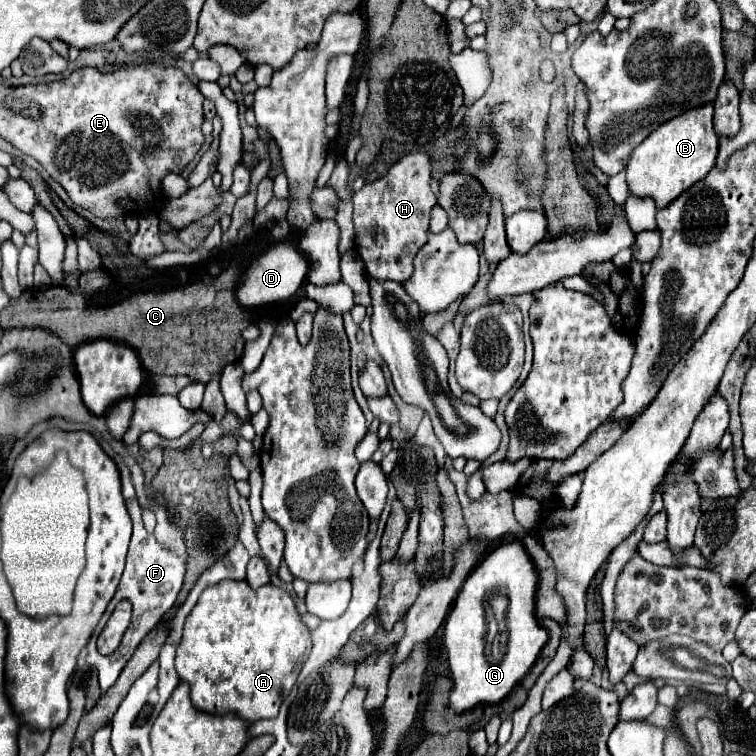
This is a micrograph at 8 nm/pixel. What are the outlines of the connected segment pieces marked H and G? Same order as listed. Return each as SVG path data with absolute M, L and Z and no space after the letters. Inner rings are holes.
M408 153L390 165L388 173L354 191L354 229L356 249L366 271L376 281L404 283L412 275L412 259L428 239L430 209L436 197L430 189L432 161L426 153Z
M518 539L506 541L506 543L498 545L494 551L490 551L478 563L478 567L468 575L468 579L464 581L464 585L454 601L450 615L446 619L444 647L448 653L448 665L450 665L452 681L454 681L454 689L450 693L450 707L454 711L464 711L478 703L500 703L502 699L506 699L510 695L510 691L530 671L530 667L534 665L546 639L548 639L548 633L536 619L536 567L532 567L532 559L528 559L528 553L524 551L524 545ZM492 591L502 591L506 595L510 593L504 625L500 625L496 631L490 629L488 615L486 615L486 605L488 605Z

